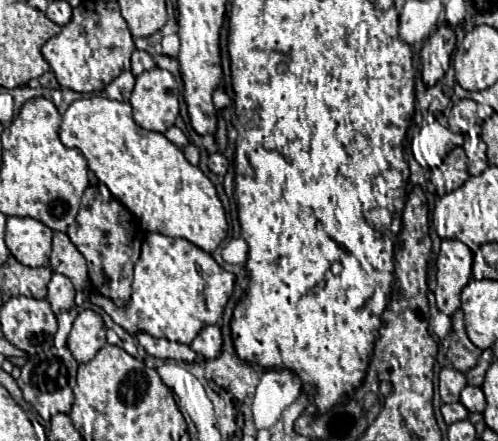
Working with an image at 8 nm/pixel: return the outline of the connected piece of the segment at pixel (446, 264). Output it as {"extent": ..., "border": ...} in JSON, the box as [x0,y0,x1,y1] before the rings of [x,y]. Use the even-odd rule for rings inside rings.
{"extent":[436,239,472,315],"border":[[[456,239],[442,241],[440,257],[436,261],[436,303],[446,315],[460,309],[460,293],[472,279],[472,251]]]}

